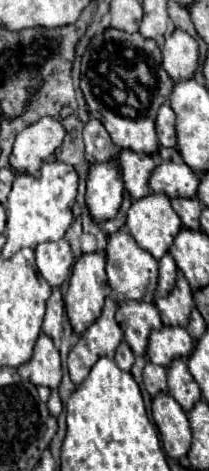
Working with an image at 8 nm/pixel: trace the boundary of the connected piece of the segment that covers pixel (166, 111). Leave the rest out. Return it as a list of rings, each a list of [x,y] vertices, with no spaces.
[[[162,104],[156,116],[156,132],[158,132],[158,140],[162,146],[174,148],[176,146],[176,130],[174,130],[174,112],[170,108],[170,104]]]

